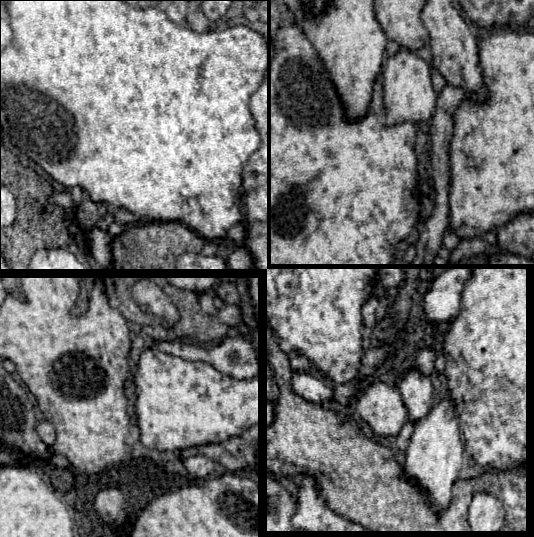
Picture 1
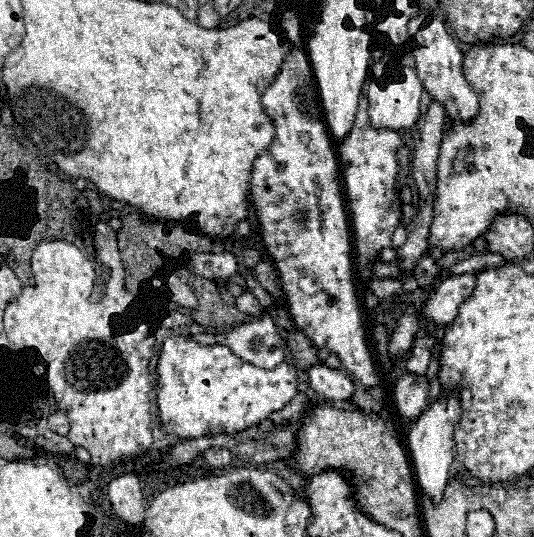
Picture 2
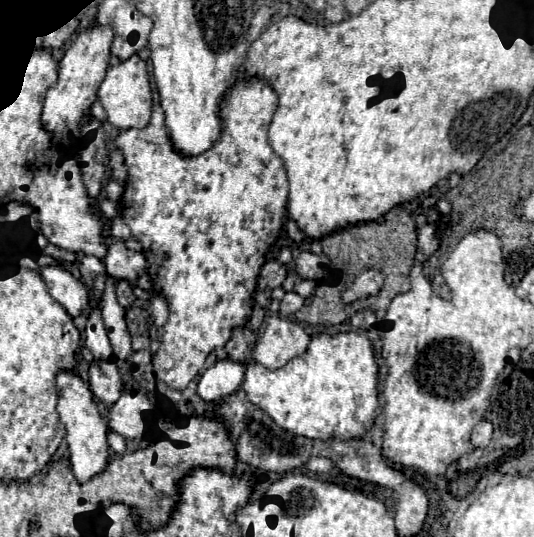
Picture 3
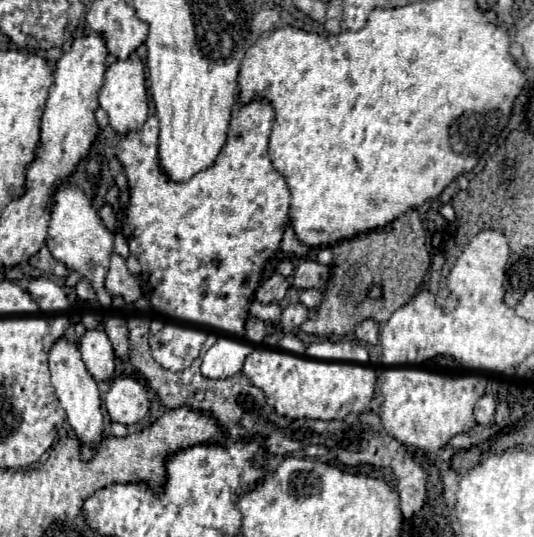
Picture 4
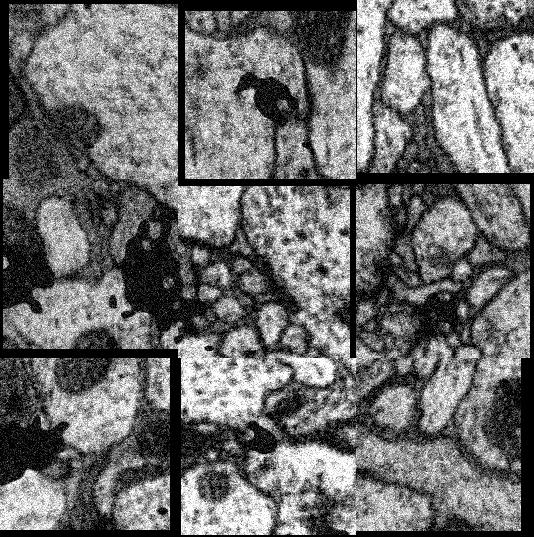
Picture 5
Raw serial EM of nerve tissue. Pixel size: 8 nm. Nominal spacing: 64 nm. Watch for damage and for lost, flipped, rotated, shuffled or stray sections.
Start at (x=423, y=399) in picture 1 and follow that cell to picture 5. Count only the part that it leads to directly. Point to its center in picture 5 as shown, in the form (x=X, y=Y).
(x=440, y=357)

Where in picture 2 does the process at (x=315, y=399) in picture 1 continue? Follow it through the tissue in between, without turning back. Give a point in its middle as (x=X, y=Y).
(x=330, y=382)

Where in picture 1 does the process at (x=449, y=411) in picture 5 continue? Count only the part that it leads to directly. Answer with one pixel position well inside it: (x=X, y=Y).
(x=434, y=459)

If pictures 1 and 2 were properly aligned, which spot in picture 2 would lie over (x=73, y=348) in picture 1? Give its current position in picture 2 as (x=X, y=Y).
(x=90, y=337)

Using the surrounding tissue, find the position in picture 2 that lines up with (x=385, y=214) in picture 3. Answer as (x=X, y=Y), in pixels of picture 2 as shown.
(x=143, y=213)

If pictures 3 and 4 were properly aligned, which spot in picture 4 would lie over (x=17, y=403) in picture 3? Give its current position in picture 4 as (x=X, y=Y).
(x=14, y=389)

